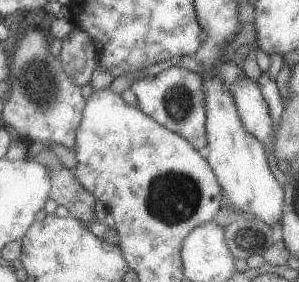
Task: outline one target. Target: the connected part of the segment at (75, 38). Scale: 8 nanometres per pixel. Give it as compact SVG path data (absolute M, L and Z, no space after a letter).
M75 26L61 42L61 69L77 86L87 84L95 70L96 48L91 40L80 27Z

